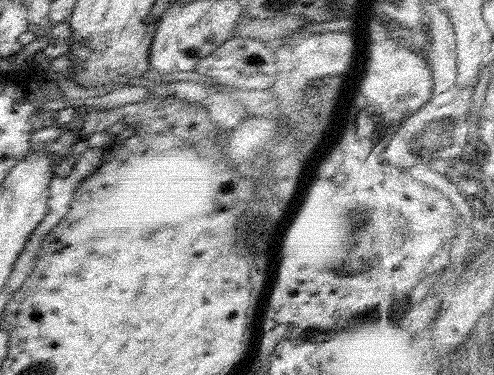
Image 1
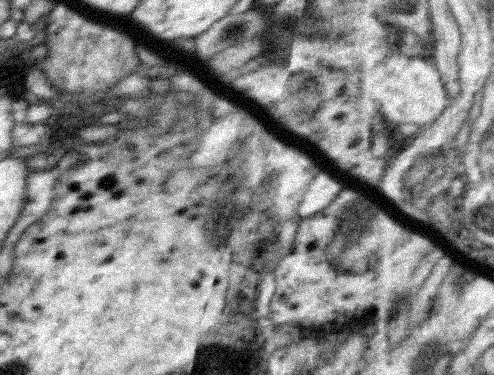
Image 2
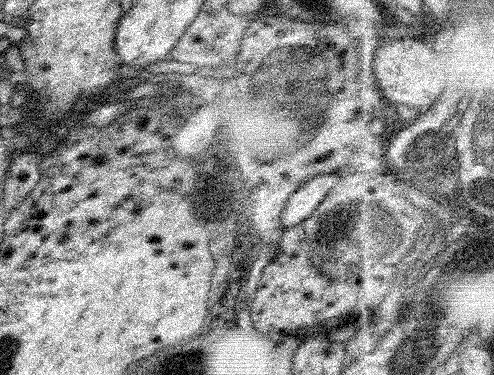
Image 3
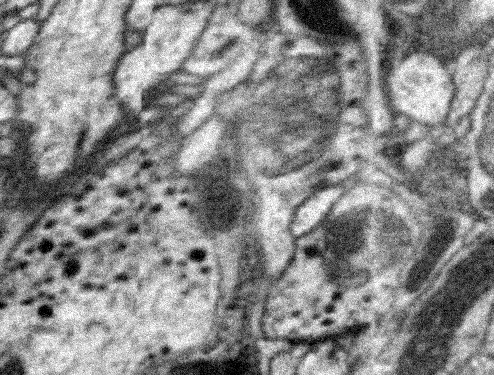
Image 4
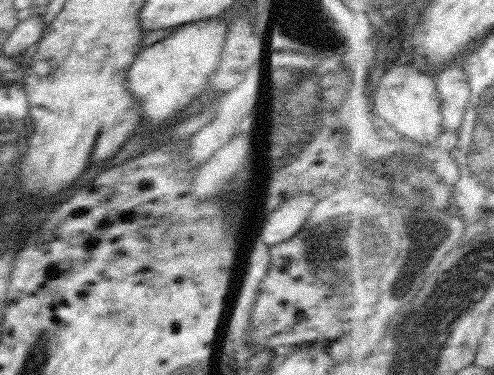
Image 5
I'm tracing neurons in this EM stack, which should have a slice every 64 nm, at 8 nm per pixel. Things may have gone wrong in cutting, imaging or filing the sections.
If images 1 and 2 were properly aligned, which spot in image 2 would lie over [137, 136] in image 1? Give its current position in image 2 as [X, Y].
[124, 130]

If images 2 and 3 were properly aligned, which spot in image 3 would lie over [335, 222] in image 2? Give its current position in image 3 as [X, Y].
[314, 233]

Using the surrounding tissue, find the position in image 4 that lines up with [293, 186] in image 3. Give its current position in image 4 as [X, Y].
[302, 196]

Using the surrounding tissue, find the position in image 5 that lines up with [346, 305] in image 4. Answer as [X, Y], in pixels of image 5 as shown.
[327, 314]

